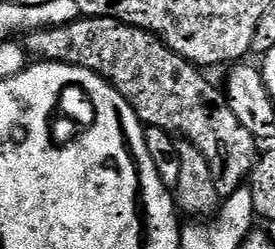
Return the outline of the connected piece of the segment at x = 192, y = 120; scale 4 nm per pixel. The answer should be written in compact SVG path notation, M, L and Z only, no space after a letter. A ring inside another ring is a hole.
M87 16L58 28L28 33L23 47L38 61L58 60L60 64L74 64L97 72L123 94L127 108L133 111L130 113L142 124L180 134L191 141L199 154L207 158L211 178L215 178L215 190L222 198L235 194L253 175L259 142L235 118L224 91L218 85L216 88L198 65L172 52L147 30L115 18Z

